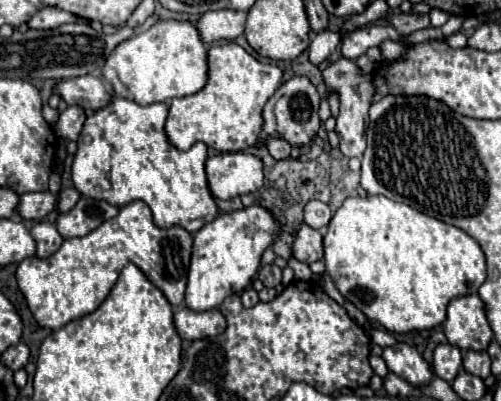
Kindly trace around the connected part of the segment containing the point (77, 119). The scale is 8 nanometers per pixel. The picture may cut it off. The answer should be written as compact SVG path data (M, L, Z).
M69 106L65 112L59 114L59 120L55 124L57 136L61 136L63 140L77 140L85 118L87 116L81 106Z

